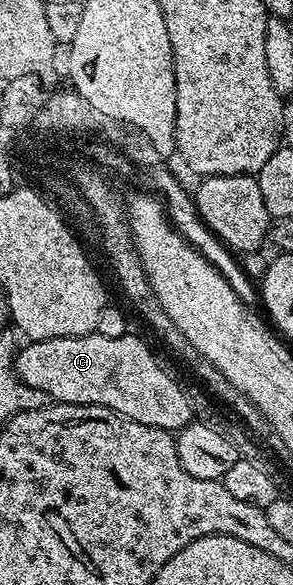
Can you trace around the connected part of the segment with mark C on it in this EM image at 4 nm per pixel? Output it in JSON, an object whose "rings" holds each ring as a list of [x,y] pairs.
{"rings":[[[96,333],[92,335],[80,335],[79,337],[63,337],[62,339],[35,339],[24,344],[26,347],[21,347],[16,352],[16,373],[18,378],[22,380],[31,389],[41,390],[43,394],[47,395],[50,400],[59,403],[74,403],[75,405],[95,405],[96,407],[106,407],[115,413],[119,413],[123,417],[127,417],[131,421],[139,421],[139,425],[151,425],[158,427],[170,433],[176,433],[182,427],[186,427],[188,423],[194,422],[195,415],[193,415],[193,403],[189,400],[189,395],[183,388],[177,384],[177,379],[173,375],[169,375],[169,371],[160,363],[159,360],[153,356],[153,351],[140,339],[136,333],[130,333],[123,337],[103,337]]]}

